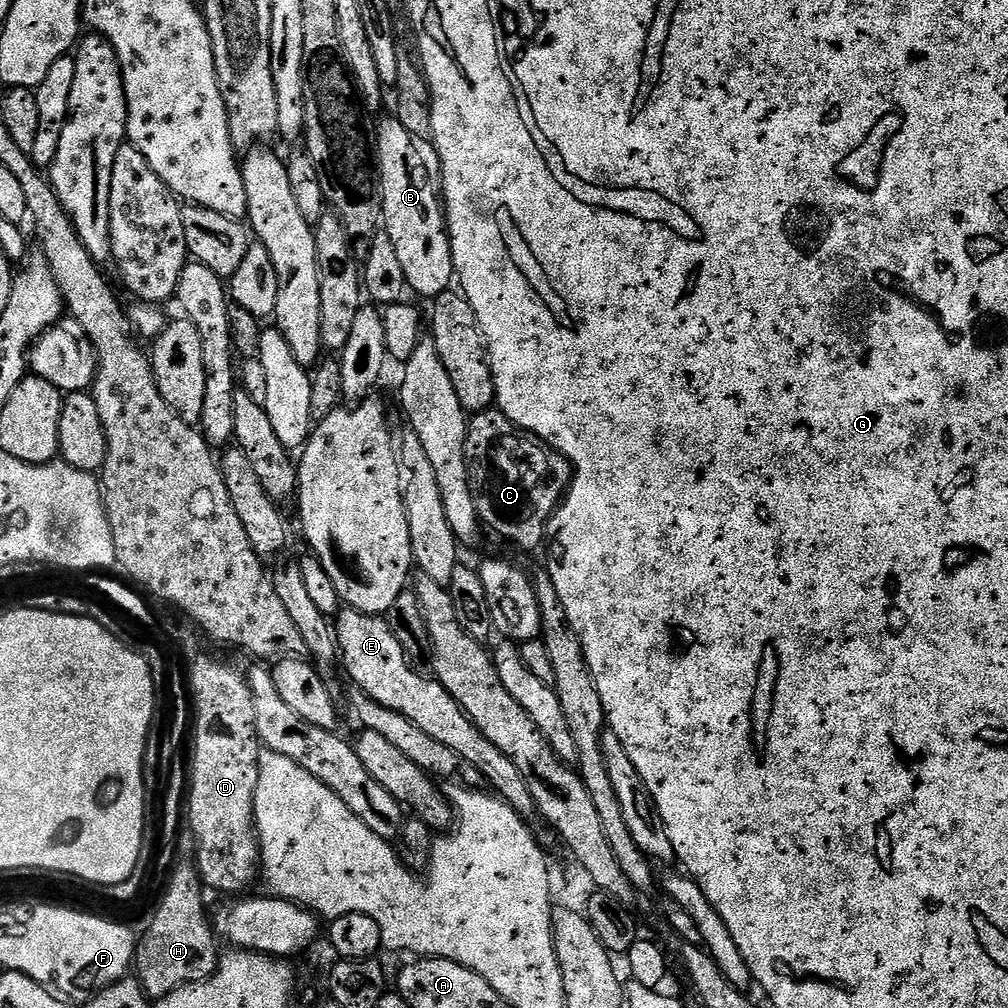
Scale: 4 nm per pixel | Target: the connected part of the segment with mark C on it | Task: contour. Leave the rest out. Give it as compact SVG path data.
M489 410L468 421L466 466L481 521L520 548L543 545L548 521L572 484L572 463L541 436L510 422L504 412Z

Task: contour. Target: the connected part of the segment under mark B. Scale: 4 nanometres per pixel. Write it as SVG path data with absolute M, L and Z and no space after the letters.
M381 119L376 130L376 153L384 203L382 231L390 234L390 242L394 242L402 274L406 274L407 287L420 296L438 297L453 287L456 267L448 237L442 188L437 180L440 159L436 145L431 140L410 134L398 119Z

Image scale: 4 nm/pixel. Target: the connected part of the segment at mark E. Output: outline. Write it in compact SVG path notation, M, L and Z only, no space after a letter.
M345 607L335 617L334 623L342 668L348 671L349 678L356 683L359 691L382 706L410 718L414 726L432 735L436 741L450 746L450 750L461 756L465 764L474 766L480 772L487 787L505 800L518 815L525 818L537 815L534 794L530 794L530 786L526 778L522 778L522 770L518 770L518 766L514 766L514 762L510 762L510 758L506 758L506 754L502 754L502 750L498 750L498 746L494 746L486 734L478 731L476 723L460 709L456 699L435 678L424 677L412 669L413 661L404 652L383 615L371 616L369 612Z

